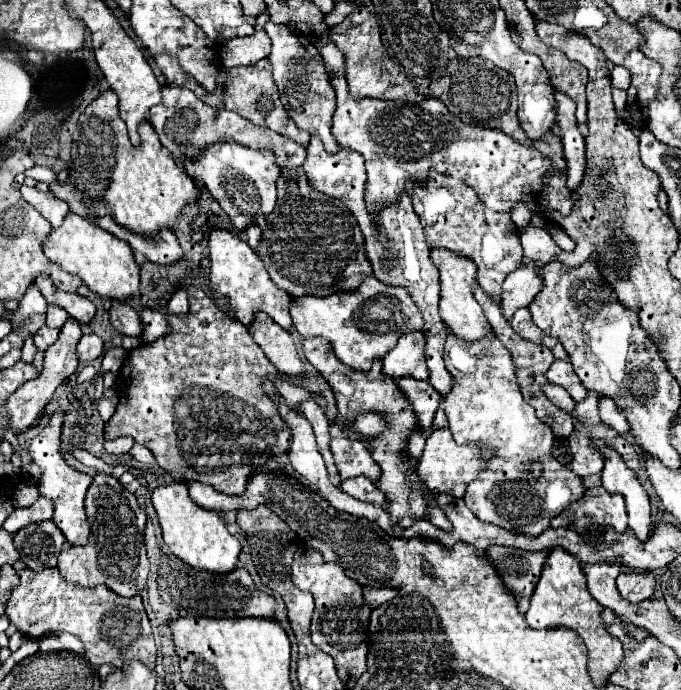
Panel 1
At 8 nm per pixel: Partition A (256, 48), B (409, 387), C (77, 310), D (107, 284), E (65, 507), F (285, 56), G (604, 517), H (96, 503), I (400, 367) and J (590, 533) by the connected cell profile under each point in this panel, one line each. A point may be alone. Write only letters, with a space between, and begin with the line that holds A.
A
B
C
D
E
F
G J
H
I

